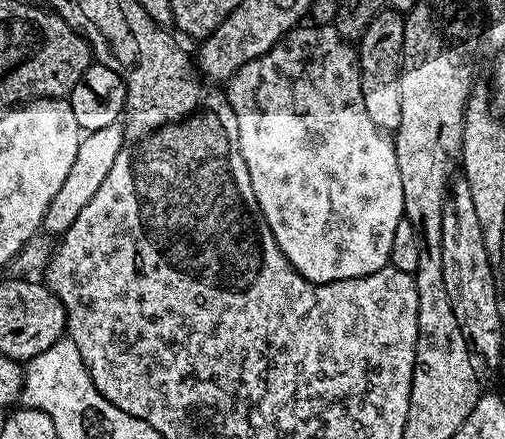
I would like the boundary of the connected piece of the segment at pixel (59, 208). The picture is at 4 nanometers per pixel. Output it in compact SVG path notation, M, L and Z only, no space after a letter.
M119 121L110 124L106 128L98 128L85 133L78 144L78 156L74 156L74 164L70 168L70 173L66 175L66 180L62 183L62 188L58 188L58 196L50 200L50 208L46 208L44 217L43 233L63 236L78 220L78 212L90 204L90 196L98 192L98 187L102 185L102 180L106 180L106 172L114 165L114 160L118 157L118 152L124 143L124 127Z

